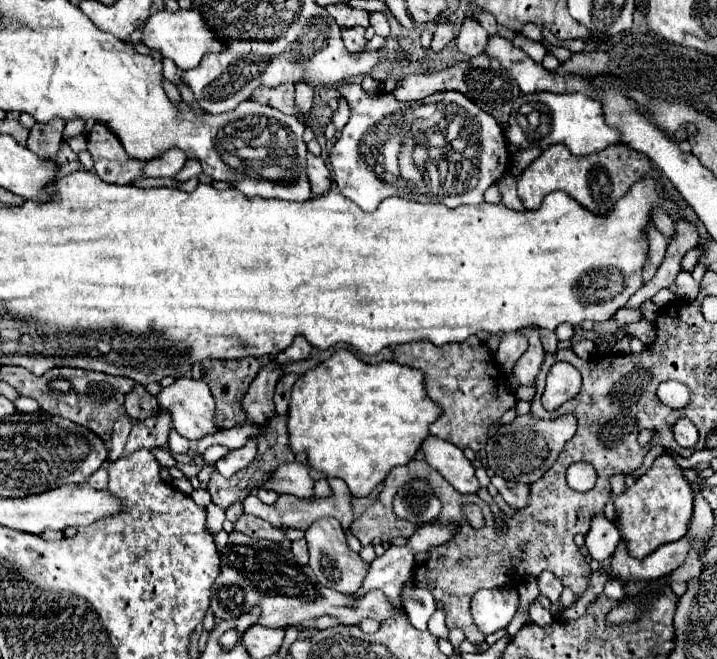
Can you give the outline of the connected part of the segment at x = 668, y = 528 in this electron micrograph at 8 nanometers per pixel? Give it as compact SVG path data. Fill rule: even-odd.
M653 464L641 478L637 478L637 482L631 488L627 488L615 500L615 510L617 510L615 526L619 528L621 538L625 538L629 554L633 554L633 558L645 558L655 548L667 542L681 540L685 536L685 524L693 514L693 490L689 480L683 476L683 470L677 464Z

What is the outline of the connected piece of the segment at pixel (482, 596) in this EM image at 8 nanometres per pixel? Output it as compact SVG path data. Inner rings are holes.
M477 590L471 598L471 616L475 626L487 636L505 628L517 612L517 590Z

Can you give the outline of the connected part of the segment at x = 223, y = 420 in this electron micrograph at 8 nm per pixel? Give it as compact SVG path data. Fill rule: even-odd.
M241 358L241 360L201 360L201 362L195 362L193 364L193 376L201 376L209 388L211 388L211 394L215 398L215 414L213 414L213 420L215 420L215 426L217 428L233 428L235 424L241 424L245 422L245 412L241 412L241 396L247 392L251 380L257 376L261 368L261 362L257 358Z

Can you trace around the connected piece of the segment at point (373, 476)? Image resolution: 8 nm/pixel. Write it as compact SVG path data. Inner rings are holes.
M337 350L313 370L307 370L293 384L287 412L289 448L295 454L307 454L309 468L325 476L345 480L353 496L367 496L385 480L393 466L407 464L419 450L421 440L429 434L429 424L441 414L437 404L429 400L423 384L423 372L397 362L365 364L349 350Z

